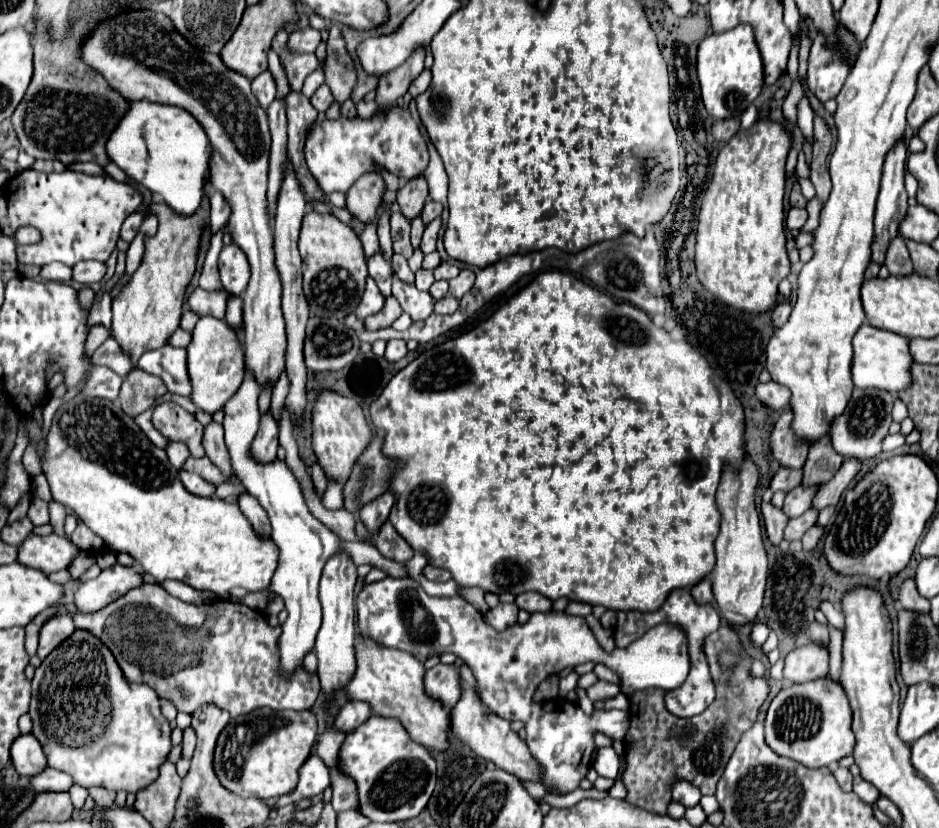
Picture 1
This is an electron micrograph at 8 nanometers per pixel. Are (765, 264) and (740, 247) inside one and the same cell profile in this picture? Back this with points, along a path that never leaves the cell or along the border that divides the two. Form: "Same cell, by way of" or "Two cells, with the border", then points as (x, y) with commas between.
Same cell, by way of (763, 263), (758, 238)

